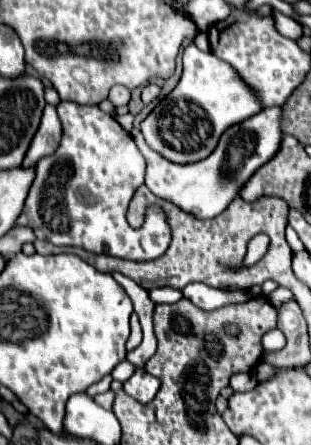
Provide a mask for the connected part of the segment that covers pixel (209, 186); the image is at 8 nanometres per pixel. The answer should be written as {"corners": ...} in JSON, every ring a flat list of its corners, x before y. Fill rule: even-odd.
{"corners":[[278,106,264,108,256,116,246,118,246,120,230,126,222,134,216,150,208,158,204,158,196,164,168,162,166,158,162,158,158,152,154,152,144,142,144,136,136,124,136,128,132,130,132,138,134,138,140,154,146,158,146,180,144,180,144,184,158,198,166,198,166,200,174,202,176,206,180,206,182,210,192,212,198,218,214,218,228,208,228,204,238,196,244,182,262,164,266,164,270,158,274,158,274,154,280,150,280,142,284,136,280,130,280,122,282,122,282,114,280,114]]}

